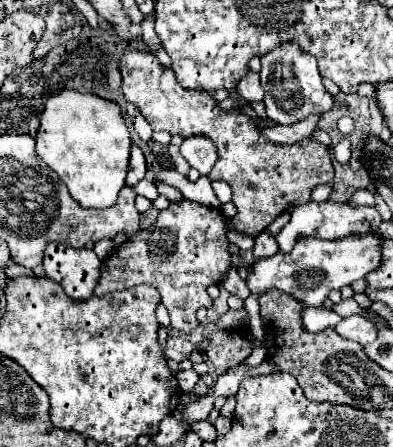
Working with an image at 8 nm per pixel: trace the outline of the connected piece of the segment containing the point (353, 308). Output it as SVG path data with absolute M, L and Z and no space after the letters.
M347 298L346 300L341 300L341 302L333 306L333 310L337 314L345 314L345 316L351 316L351 314L373 314L373 310L363 310L353 298Z

